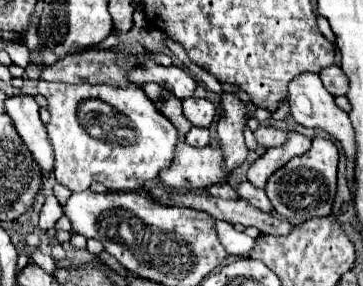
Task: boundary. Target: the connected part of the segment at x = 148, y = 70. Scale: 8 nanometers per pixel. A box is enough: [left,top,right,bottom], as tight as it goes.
[130,51,196,99]

